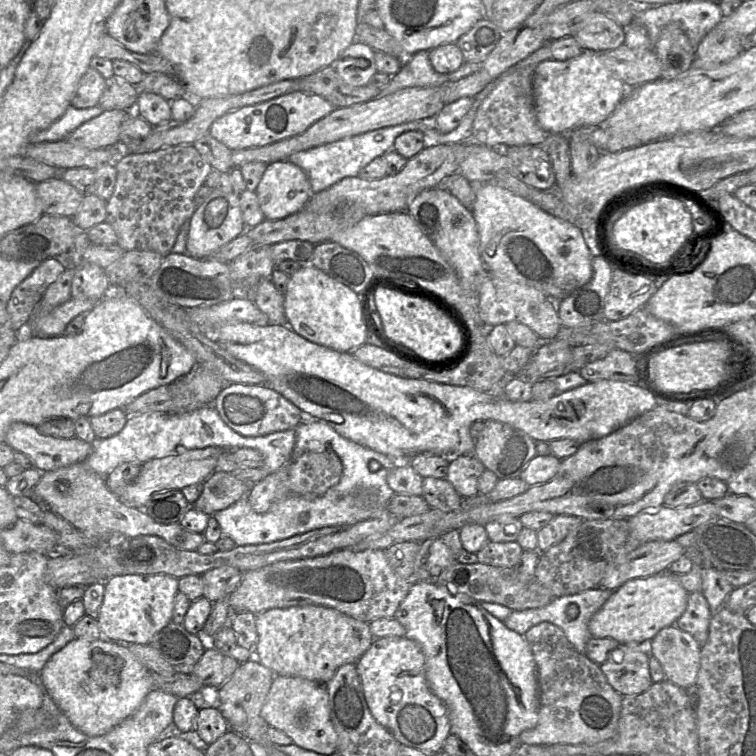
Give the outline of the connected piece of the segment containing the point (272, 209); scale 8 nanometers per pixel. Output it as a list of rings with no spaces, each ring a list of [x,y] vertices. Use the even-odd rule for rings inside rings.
[[[288,160],[267,165],[255,193],[265,219],[269,220],[297,213],[313,195],[306,173]]]

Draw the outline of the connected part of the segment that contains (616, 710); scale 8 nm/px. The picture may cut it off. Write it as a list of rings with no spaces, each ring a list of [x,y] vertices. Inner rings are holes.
[[[541,622],[524,635],[533,653],[539,683],[538,722],[532,729],[520,734],[522,744],[585,744],[592,745],[616,735],[623,696],[607,681],[600,666],[575,649],[564,631],[550,623]]]

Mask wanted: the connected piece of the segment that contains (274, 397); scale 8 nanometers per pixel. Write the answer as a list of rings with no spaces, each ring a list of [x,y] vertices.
[[[226,383],[213,406],[231,429],[245,437],[259,437],[295,429],[306,419],[305,412],[267,384]]]

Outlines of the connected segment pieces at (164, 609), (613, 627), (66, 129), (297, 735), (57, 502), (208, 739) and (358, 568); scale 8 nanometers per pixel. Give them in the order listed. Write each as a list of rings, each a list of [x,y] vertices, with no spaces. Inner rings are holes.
[[[168,574],[119,575],[105,581],[103,602],[97,618],[102,637],[121,644],[148,645],[153,637],[172,621],[179,579]]]
[[[669,571],[654,574],[647,577],[636,578],[625,582],[619,588],[615,589],[608,600],[603,604],[603,606],[592,616],[589,621],[589,631],[593,638],[612,638],[617,640],[620,644],[627,644],[627,645],[639,645],[639,643],[643,641],[651,640],[661,629],[667,626],[675,625],[678,618],[684,613],[687,607],[687,601],[689,592],[683,588],[680,582],[677,579],[677,576],[680,575],[673,575]]]
[[[69,105],[62,116],[50,126],[32,134],[29,143],[65,140],[78,126],[99,116],[103,111],[100,106],[78,109]]]
[[[275,675],[260,717],[268,726],[283,731],[303,749],[322,755],[338,752],[338,736],[330,718],[326,684],[301,677]]]
[[[85,462],[42,472],[42,478],[33,488],[31,497],[42,502],[46,509],[55,512],[86,535],[109,532],[118,532],[127,538],[155,535],[178,549],[188,551],[198,549],[206,541],[202,533],[188,531],[180,523],[158,523],[144,509],[122,503],[108,489],[104,477],[95,473]]]
[[[210,706],[199,709],[193,734],[190,736],[202,748],[213,743],[228,730],[229,725],[218,707]]]
[[[345,548],[317,557],[277,561],[247,571],[227,599],[232,612],[257,615],[273,608],[318,605],[370,623],[380,618],[394,618],[410,587],[394,572],[384,550],[354,552]]]

